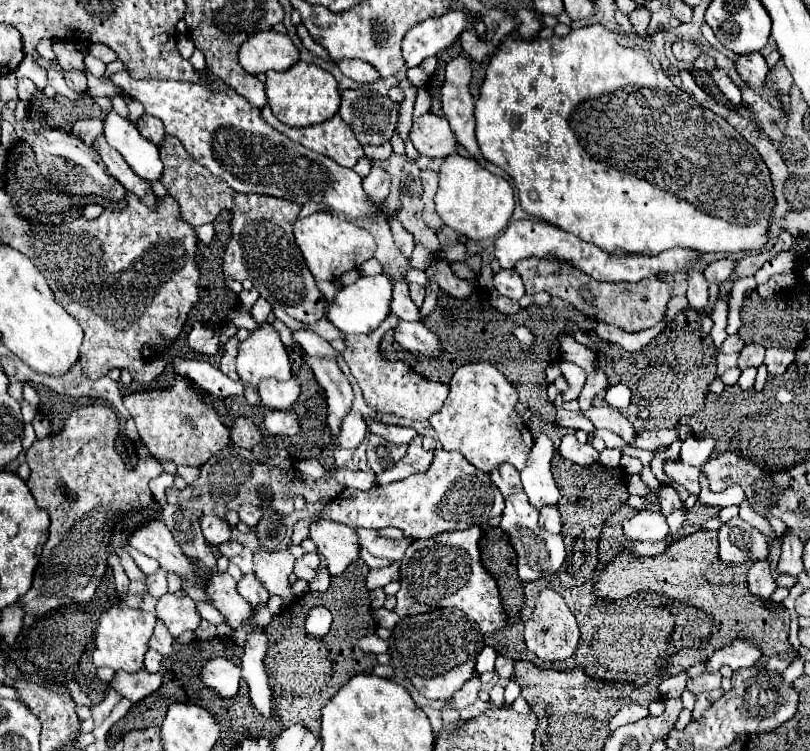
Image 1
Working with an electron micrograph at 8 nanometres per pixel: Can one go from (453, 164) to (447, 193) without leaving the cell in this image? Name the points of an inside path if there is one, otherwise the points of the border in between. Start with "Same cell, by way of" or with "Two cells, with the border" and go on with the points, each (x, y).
Same cell, by way of (451, 179)

